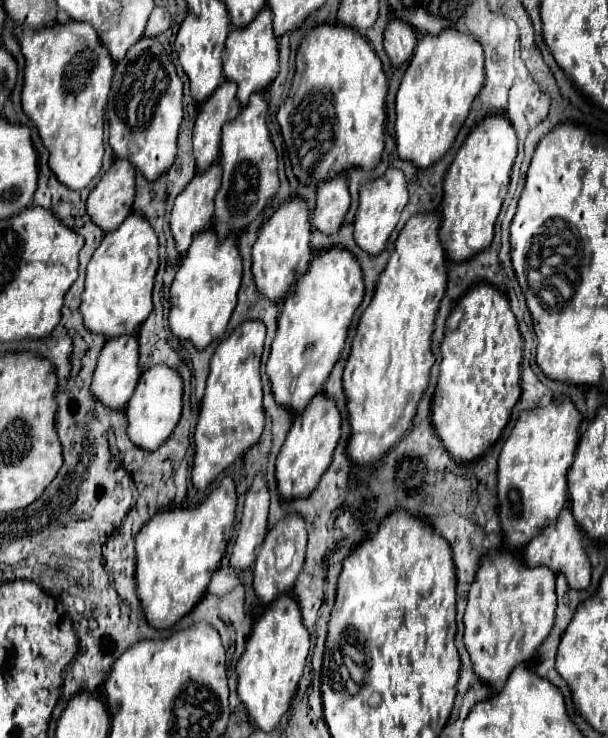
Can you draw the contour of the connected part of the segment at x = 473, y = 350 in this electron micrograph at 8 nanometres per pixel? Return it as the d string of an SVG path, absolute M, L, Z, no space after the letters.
M489 283L473 285L447 319L441 353L441 373L431 405L433 425L451 457L469 463L499 439L521 397L523 339L507 295Z

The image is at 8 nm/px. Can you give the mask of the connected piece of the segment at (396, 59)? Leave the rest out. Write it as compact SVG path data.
M393 19L387 25L385 37L383 37L383 47L385 47L385 53L389 55L389 59L395 67L399 67L407 59L411 59L411 55L415 51L415 45L417 45L415 31L407 23L401 23L399 19Z

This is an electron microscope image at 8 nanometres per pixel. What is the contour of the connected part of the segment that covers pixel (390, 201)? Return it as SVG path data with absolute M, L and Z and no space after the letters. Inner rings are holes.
M389 169L383 177L365 183L359 193L359 209L355 213L355 241L369 255L379 255L385 249L389 235L393 233L403 207L407 205L407 181L399 169Z

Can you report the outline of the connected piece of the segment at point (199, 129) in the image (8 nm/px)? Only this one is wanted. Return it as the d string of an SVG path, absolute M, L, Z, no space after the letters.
M223 81L199 109L193 129L193 157L199 173L217 161L221 127L233 121L241 111L235 93L237 93L237 85Z

